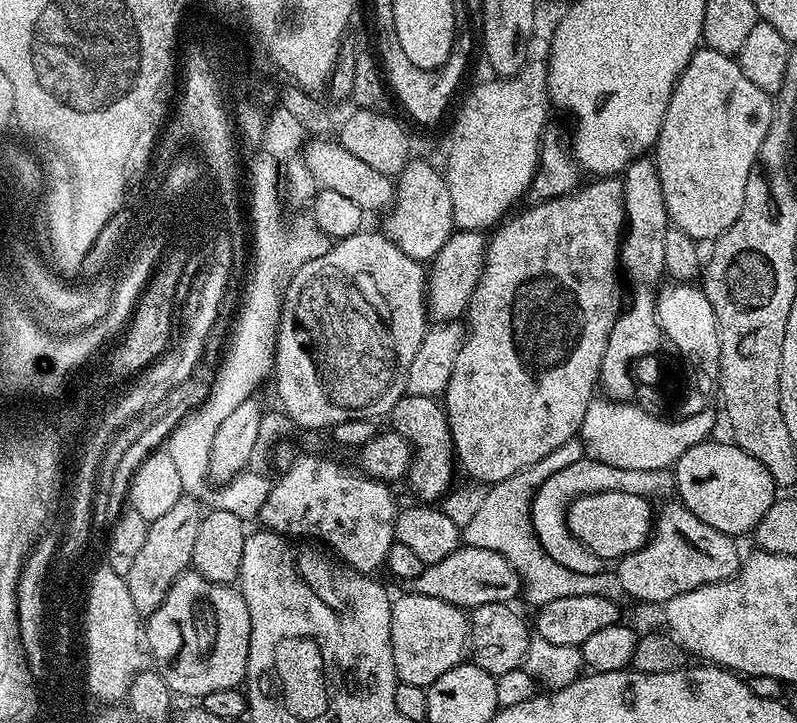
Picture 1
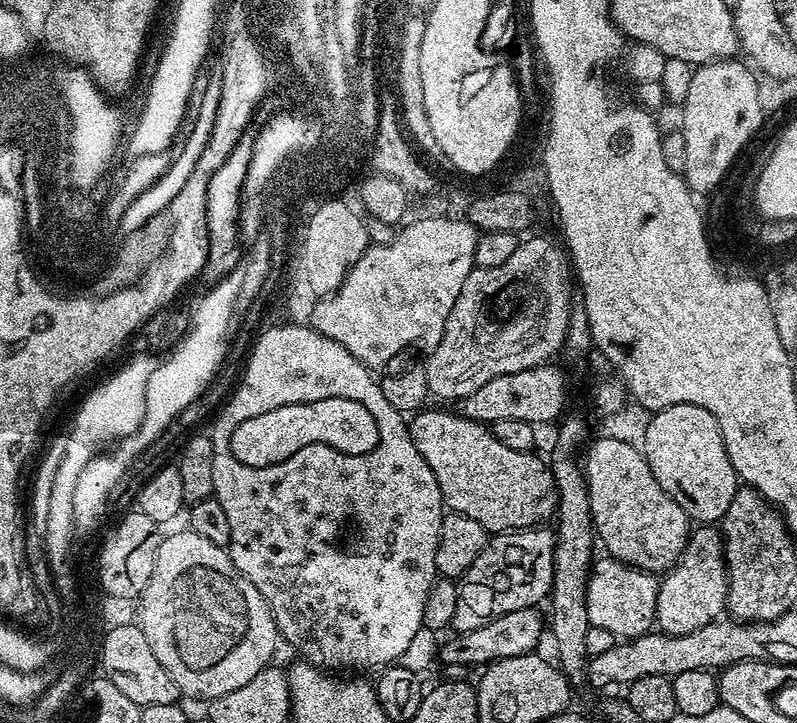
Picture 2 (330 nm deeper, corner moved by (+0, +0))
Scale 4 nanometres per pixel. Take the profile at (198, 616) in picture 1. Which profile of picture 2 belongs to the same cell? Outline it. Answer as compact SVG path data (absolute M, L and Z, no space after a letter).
M190 530L184 532L172 532L161 539L158 546L158 554L154 558L154 574L150 574L150 582L146 582L146 590L139 596L138 605L140 604L140 617L138 623L142 634L146 634L146 642L150 642L150 650L154 650L154 658L162 662L166 674L180 687L181 693L185 697L197 696L203 702L217 700L222 694L230 694L230 690L238 690L238 686L246 686L254 674L261 672L263 668L269 667L273 663L272 655L276 652L276 640L278 644L278 633L276 623L272 617L271 606L258 594L255 586L248 581L243 574L236 569L234 562L228 557L225 549L214 546L214 542L202 538L202 534L194 534Z

